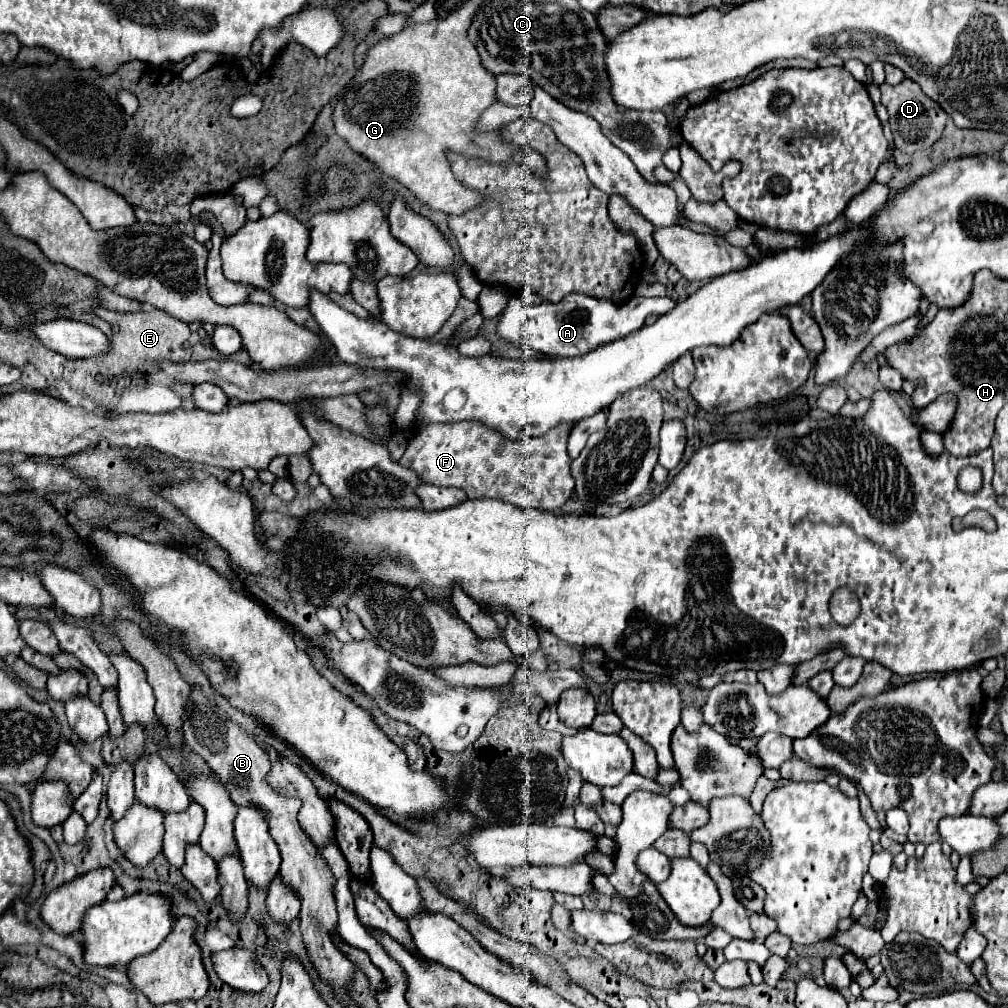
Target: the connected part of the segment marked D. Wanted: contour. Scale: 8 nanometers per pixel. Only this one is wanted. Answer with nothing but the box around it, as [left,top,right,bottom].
[879,77,947,153]

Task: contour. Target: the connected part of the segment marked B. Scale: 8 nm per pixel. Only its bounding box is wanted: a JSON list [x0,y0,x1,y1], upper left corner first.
[183,685,355,1007]

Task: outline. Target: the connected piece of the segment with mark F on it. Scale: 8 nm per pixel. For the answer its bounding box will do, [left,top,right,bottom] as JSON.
[399,421,575,511]

